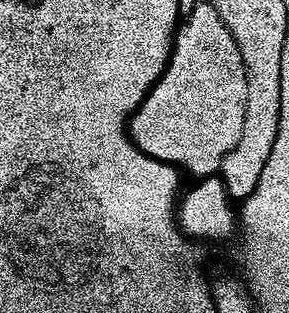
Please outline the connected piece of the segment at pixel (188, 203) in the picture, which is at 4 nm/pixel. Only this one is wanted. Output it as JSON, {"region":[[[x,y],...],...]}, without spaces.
{"region":[[[270,154],[262,160],[261,169],[254,179],[254,188],[248,189],[245,195],[233,195],[230,184],[210,180],[210,184],[202,184],[198,192],[174,192],[174,196],[169,196],[168,226],[174,227],[176,242],[190,240],[190,244],[202,244],[202,240],[238,240],[238,236],[242,236],[242,228],[246,228],[246,204],[254,200],[254,192],[258,192],[258,184],[262,184],[266,164],[270,164]]]}

